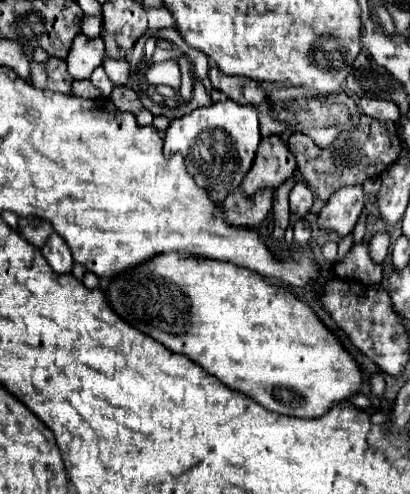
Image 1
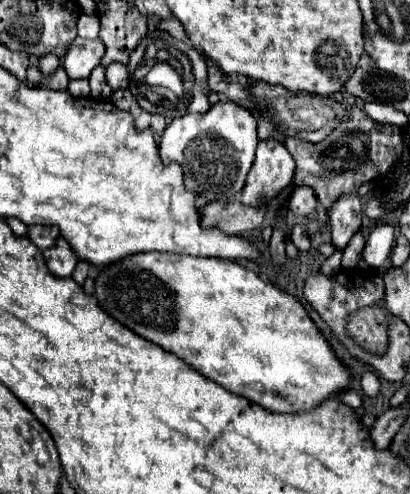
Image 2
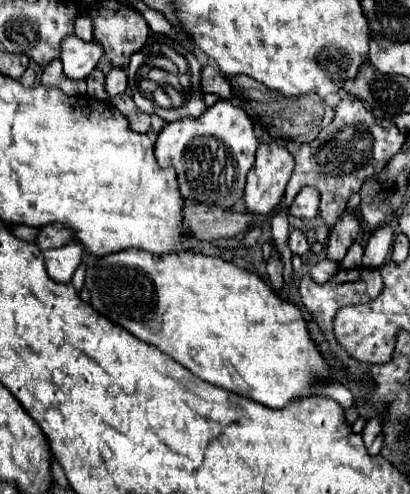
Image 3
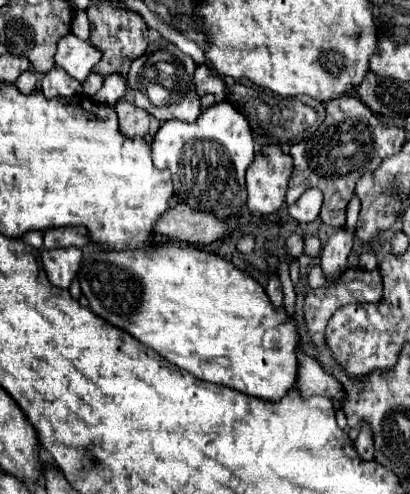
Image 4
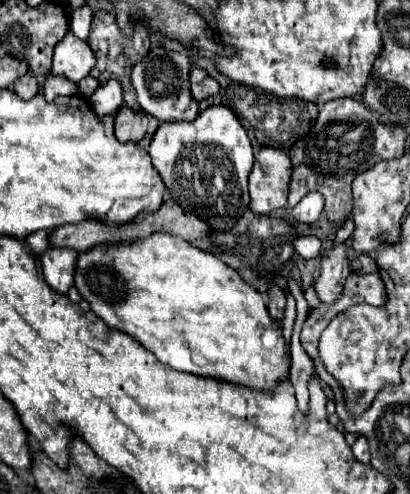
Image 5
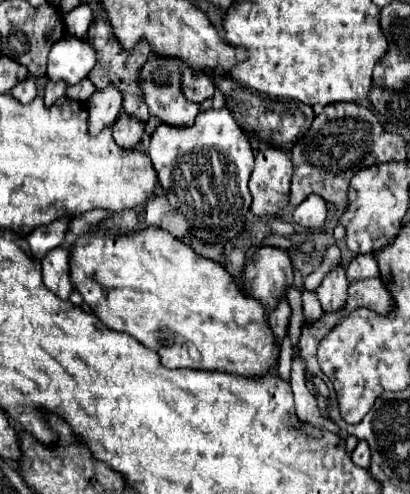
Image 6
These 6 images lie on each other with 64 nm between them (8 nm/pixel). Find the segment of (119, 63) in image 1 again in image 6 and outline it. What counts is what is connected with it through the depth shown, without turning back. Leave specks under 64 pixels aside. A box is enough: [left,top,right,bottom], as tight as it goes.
[88,88,122,136]

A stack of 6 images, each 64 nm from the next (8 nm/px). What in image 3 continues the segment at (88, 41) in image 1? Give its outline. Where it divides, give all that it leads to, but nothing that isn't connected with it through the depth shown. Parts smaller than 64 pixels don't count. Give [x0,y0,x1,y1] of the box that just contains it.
[60,36,104,80]

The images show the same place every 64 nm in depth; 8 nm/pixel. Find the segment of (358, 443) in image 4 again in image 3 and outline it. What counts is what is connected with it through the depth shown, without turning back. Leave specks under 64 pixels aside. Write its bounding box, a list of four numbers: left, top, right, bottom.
[362,418,380,456]

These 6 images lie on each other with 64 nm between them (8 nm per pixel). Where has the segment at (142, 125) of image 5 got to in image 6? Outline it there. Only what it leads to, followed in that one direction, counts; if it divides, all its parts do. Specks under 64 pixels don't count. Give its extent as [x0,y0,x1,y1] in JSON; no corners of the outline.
[112,116,144,150]

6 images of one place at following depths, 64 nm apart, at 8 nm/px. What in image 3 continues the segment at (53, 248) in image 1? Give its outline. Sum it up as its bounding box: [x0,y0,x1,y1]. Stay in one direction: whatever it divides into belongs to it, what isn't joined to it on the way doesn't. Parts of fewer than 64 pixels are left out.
[44,242,82,284]

